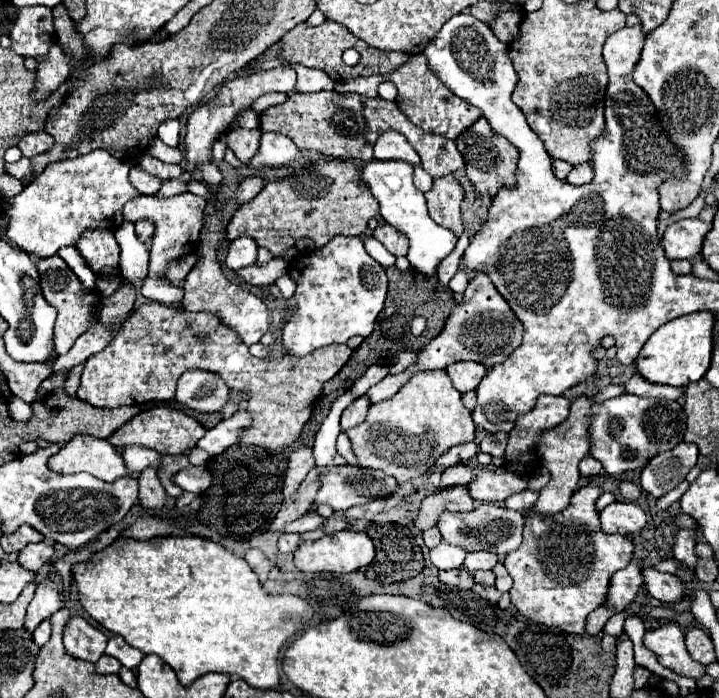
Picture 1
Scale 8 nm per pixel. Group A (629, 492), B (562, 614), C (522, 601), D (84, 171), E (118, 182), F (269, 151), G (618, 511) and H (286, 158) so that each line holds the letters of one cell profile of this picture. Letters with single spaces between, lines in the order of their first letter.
A
B C
D E
F H
G

